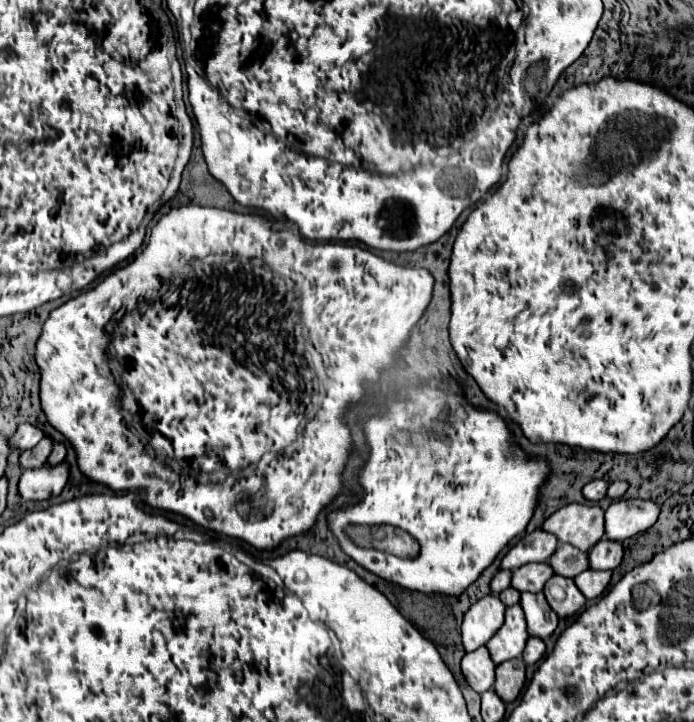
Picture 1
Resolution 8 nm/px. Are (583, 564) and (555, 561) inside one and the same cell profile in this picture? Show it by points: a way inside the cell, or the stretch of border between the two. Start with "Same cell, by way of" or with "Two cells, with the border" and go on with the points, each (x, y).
Same cell, by way of (569, 566)

